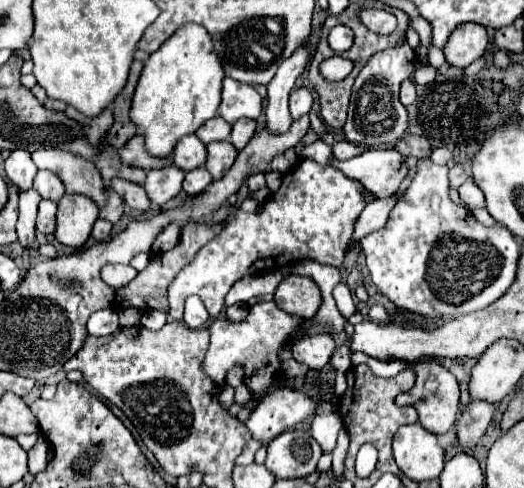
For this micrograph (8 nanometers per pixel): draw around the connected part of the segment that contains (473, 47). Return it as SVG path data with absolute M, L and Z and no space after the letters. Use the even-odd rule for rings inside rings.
M467 24L459 26L455 34L451 34L451 42L445 46L445 58L449 64L457 68L467 68L471 62L481 58L487 50L489 36L483 26Z

